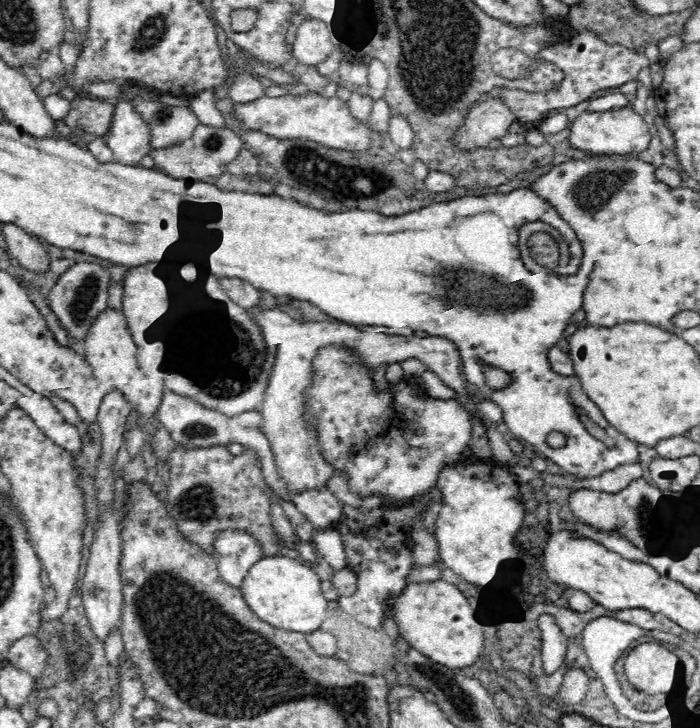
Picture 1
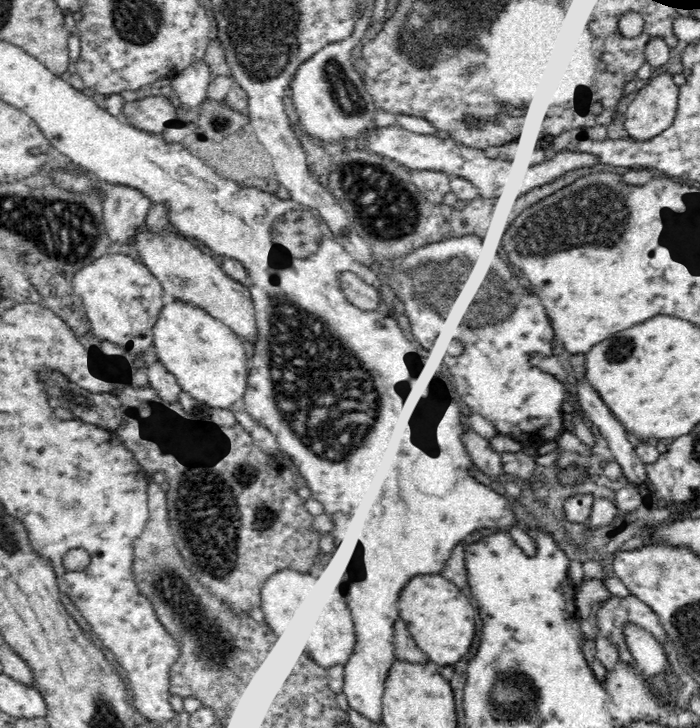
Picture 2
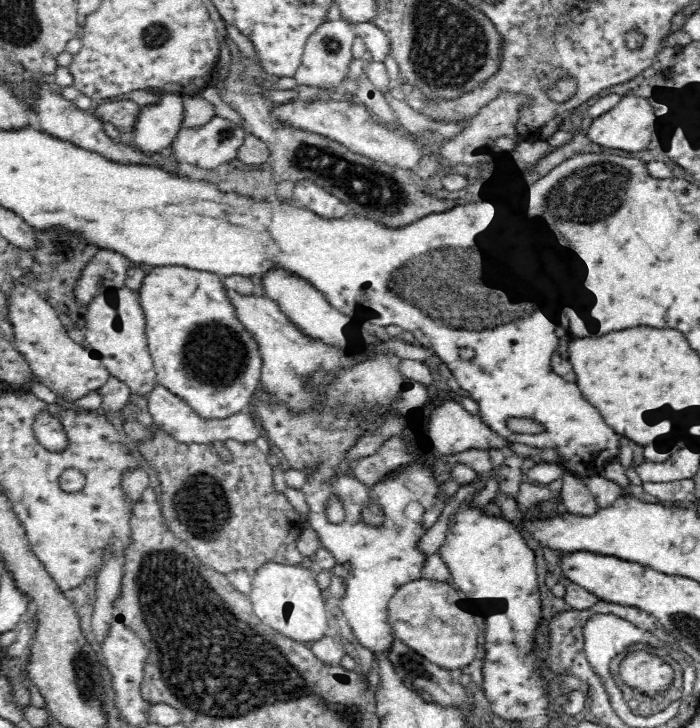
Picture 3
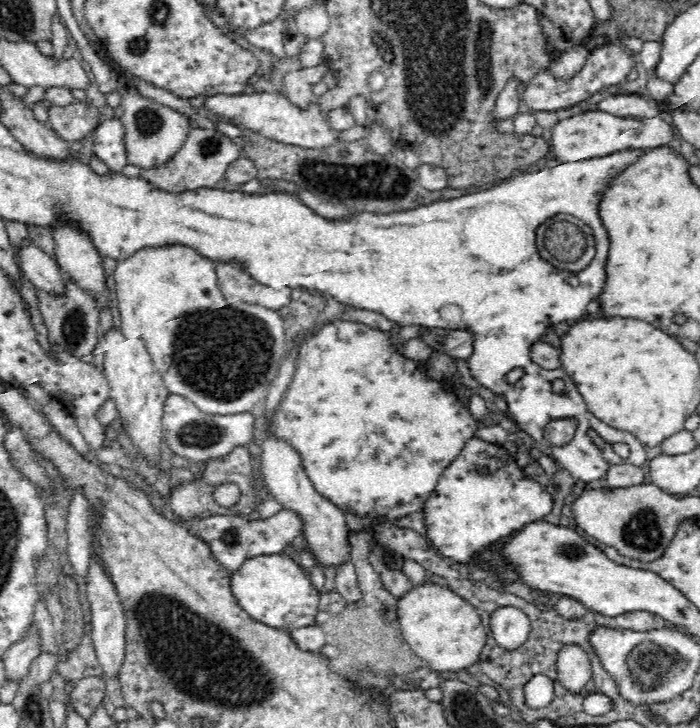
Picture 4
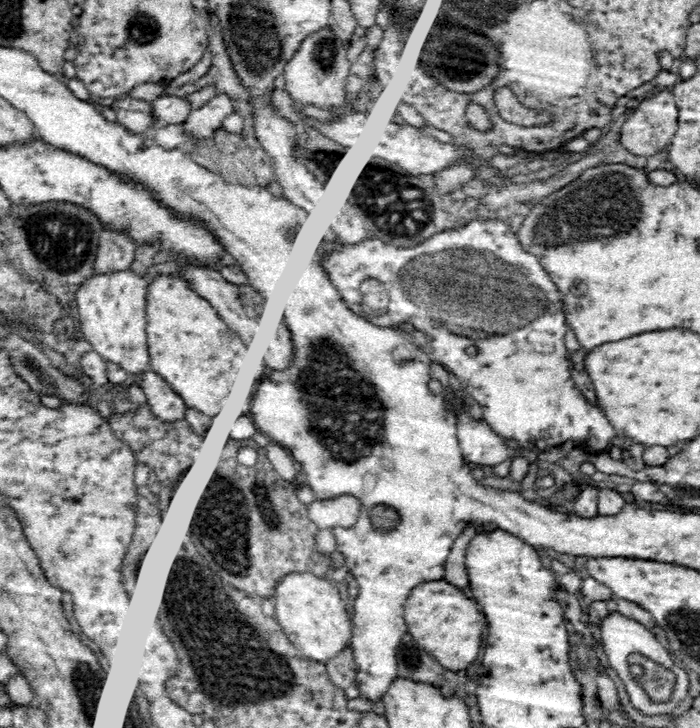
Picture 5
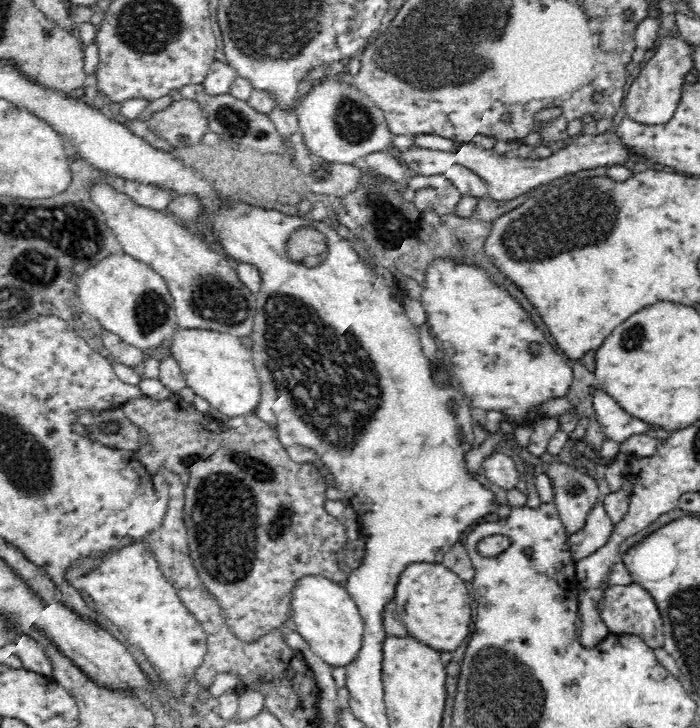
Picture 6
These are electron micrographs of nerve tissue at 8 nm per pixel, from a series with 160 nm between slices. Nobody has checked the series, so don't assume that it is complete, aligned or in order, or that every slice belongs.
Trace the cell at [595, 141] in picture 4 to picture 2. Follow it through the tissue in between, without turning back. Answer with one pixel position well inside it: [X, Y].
[652, 111]

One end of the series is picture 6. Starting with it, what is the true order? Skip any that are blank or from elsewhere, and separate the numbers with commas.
6, 2, 5, 3, 1, 4

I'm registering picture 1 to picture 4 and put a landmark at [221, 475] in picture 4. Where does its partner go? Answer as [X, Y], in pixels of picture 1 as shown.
[221, 476]

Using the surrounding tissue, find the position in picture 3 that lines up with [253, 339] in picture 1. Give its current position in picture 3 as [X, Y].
[260, 337]

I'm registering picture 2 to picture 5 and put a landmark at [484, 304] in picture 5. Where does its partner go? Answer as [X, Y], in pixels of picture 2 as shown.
[478, 301]

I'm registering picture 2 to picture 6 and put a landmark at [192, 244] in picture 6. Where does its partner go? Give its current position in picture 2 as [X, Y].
[184, 233]

